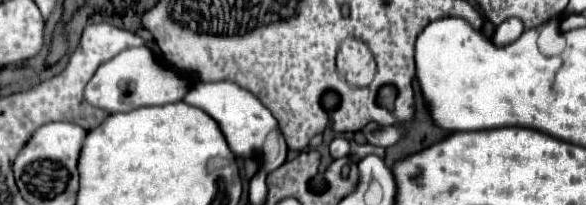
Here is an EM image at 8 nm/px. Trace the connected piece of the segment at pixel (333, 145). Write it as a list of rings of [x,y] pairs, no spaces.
[[[342,137],[335,138],[330,143],[330,154],[333,159],[339,159],[348,156],[350,153],[350,146],[347,139]]]

